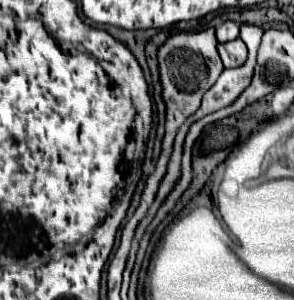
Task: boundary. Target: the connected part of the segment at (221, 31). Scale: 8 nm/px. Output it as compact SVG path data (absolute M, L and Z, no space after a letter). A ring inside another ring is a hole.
M232 20L224 22L220 28L216 28L216 38L218 42L230 42L230 40L236 40L240 36L240 26Z

